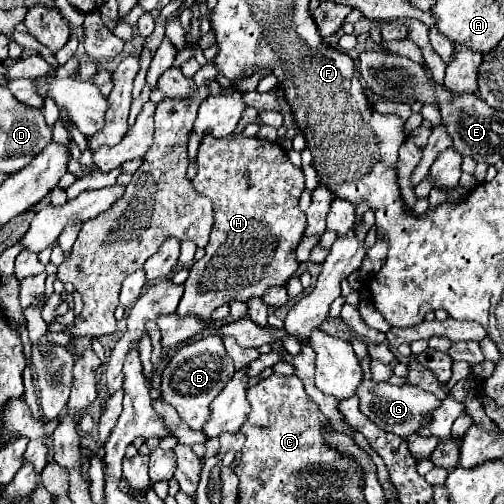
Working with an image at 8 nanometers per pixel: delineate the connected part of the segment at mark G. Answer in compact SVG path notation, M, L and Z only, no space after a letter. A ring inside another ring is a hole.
M363 380L363 384L357 388L357 396L361 402L361 410L365 412L365 416L375 422L379 428L383 428L385 432L393 432L401 438L407 438L411 434L417 434L423 426L423 418L427 418L429 422L433 420L433 410L437 406L441 406L441 400L431 394L425 392L421 388L415 386L393 386L389 382L373 382L373 380Z

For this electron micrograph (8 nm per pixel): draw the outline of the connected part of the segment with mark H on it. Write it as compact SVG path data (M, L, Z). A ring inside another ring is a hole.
M231 134L225 138L205 136L197 150L197 168L193 186L199 194L211 198L215 222L205 256L191 266L191 274L185 282L185 294L175 314L199 314L201 318L207 318L221 304L229 304L231 300L247 302L255 296L263 298L269 288L285 286L295 276L299 266L295 250L307 228L305 214L297 204L301 192L305 190L305 176L301 168L289 162L287 152L277 142L247 138L243 134Z

